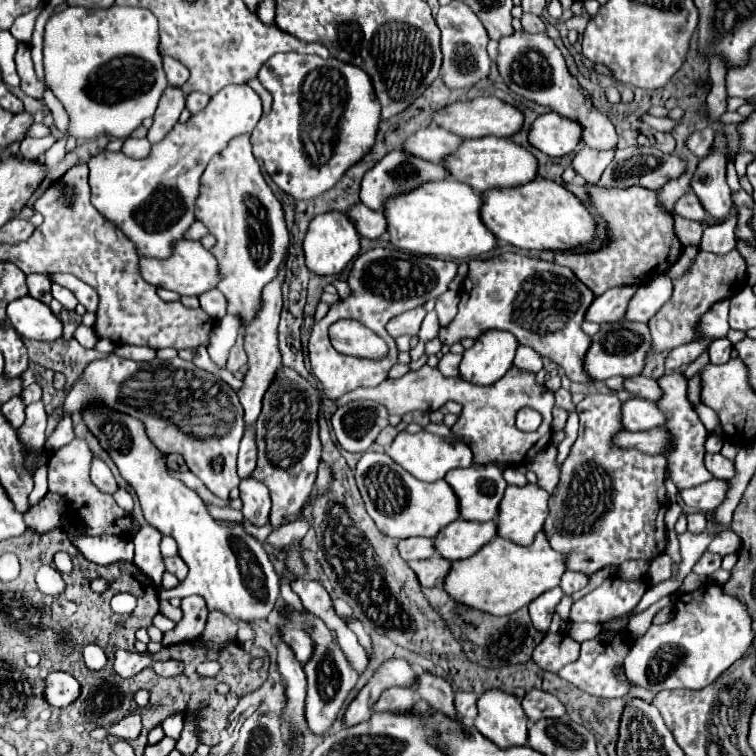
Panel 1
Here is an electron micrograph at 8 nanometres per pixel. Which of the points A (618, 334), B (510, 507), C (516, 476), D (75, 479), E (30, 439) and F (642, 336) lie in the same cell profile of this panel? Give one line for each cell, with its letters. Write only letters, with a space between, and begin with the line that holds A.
A F
B
C
D
E

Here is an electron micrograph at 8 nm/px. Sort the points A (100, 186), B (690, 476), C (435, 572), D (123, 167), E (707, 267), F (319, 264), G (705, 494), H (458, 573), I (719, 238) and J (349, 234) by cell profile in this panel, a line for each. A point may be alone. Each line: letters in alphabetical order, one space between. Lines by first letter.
A D
B
C
E
F J
G
H
I

